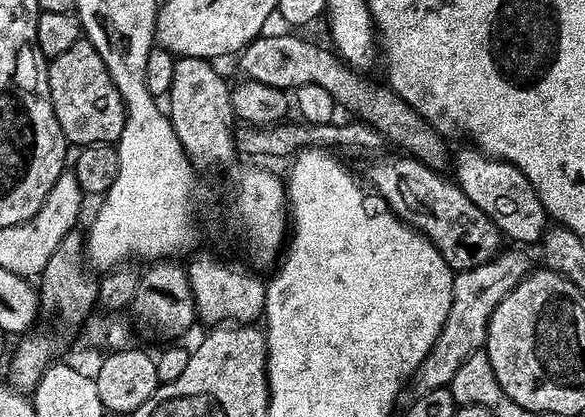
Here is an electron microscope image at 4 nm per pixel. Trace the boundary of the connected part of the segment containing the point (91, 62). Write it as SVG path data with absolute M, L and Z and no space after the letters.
M81 39L64 54L52 57L49 65L49 93L55 118L70 145L116 145L125 129L125 99L119 94L99 50L90 40Z

